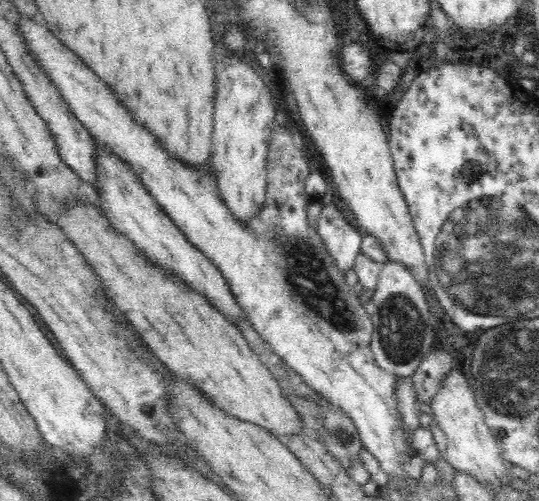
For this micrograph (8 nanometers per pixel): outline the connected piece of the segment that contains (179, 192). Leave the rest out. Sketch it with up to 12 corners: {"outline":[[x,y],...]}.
{"outline":[[44,22],[73,113],[213,260],[242,315],[355,422],[395,484],[404,434],[375,324],[273,122],[266,193],[228,206]]}

